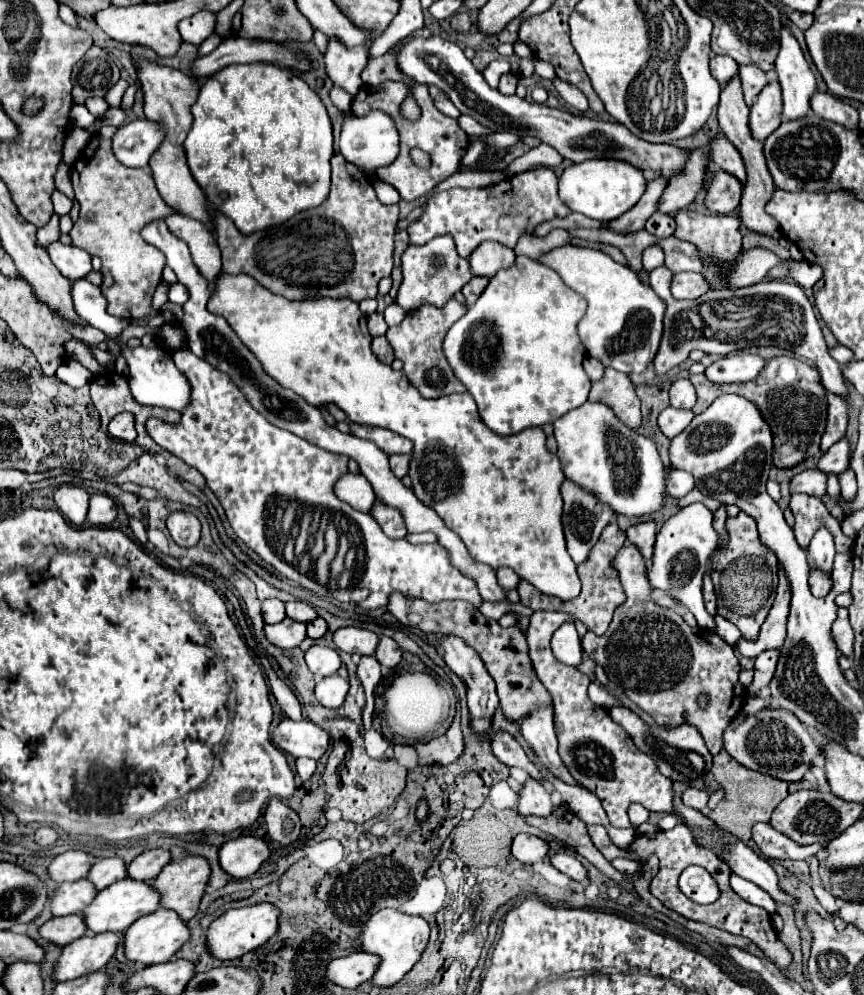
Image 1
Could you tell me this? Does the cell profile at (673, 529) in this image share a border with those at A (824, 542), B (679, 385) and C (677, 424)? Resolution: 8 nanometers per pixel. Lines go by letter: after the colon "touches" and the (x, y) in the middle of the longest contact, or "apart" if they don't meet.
A: apart
B: apart
C: apart

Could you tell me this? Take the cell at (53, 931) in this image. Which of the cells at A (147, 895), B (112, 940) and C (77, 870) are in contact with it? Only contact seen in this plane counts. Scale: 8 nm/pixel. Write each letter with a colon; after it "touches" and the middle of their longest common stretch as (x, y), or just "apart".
A: touches (85, 923)
B: touches (76, 939)
C: apart

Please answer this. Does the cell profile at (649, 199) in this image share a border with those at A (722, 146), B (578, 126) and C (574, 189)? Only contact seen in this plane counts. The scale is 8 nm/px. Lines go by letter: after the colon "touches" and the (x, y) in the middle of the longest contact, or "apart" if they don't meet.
A: apart
B: touches (657, 177)
C: touches (632, 206)

